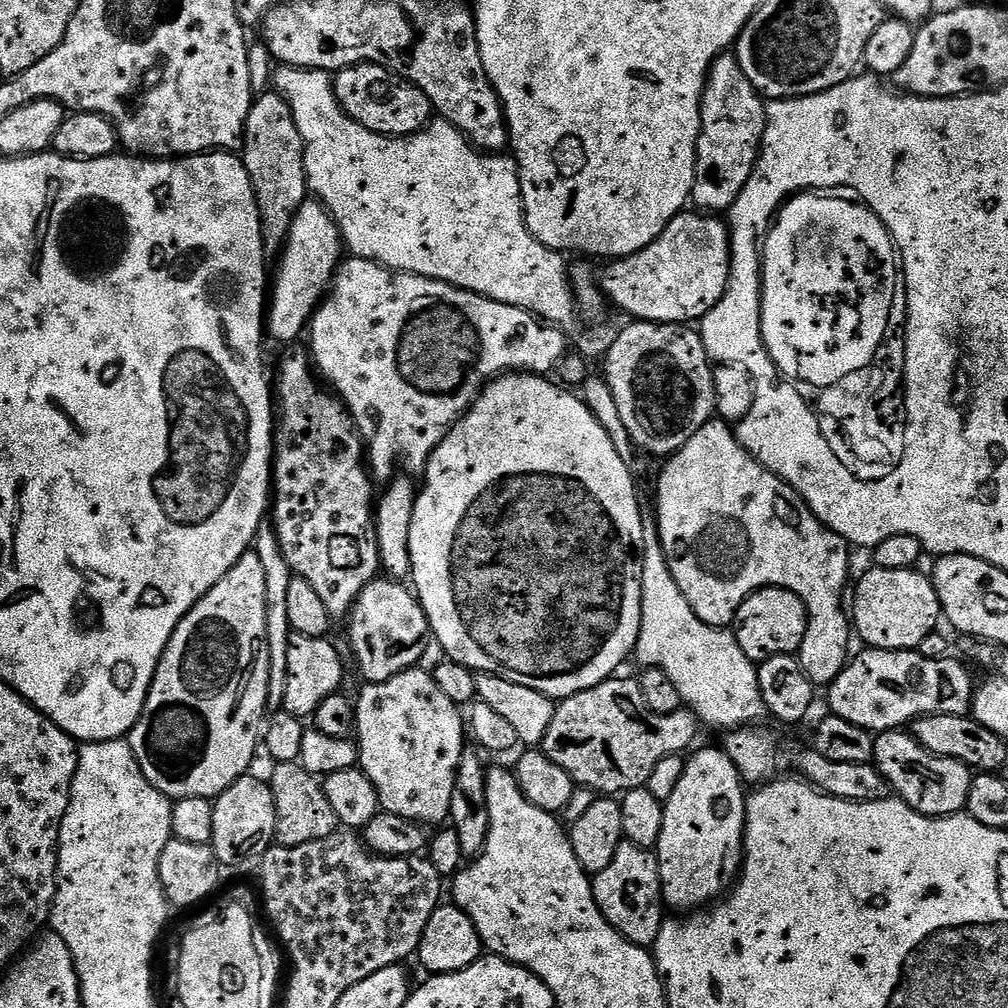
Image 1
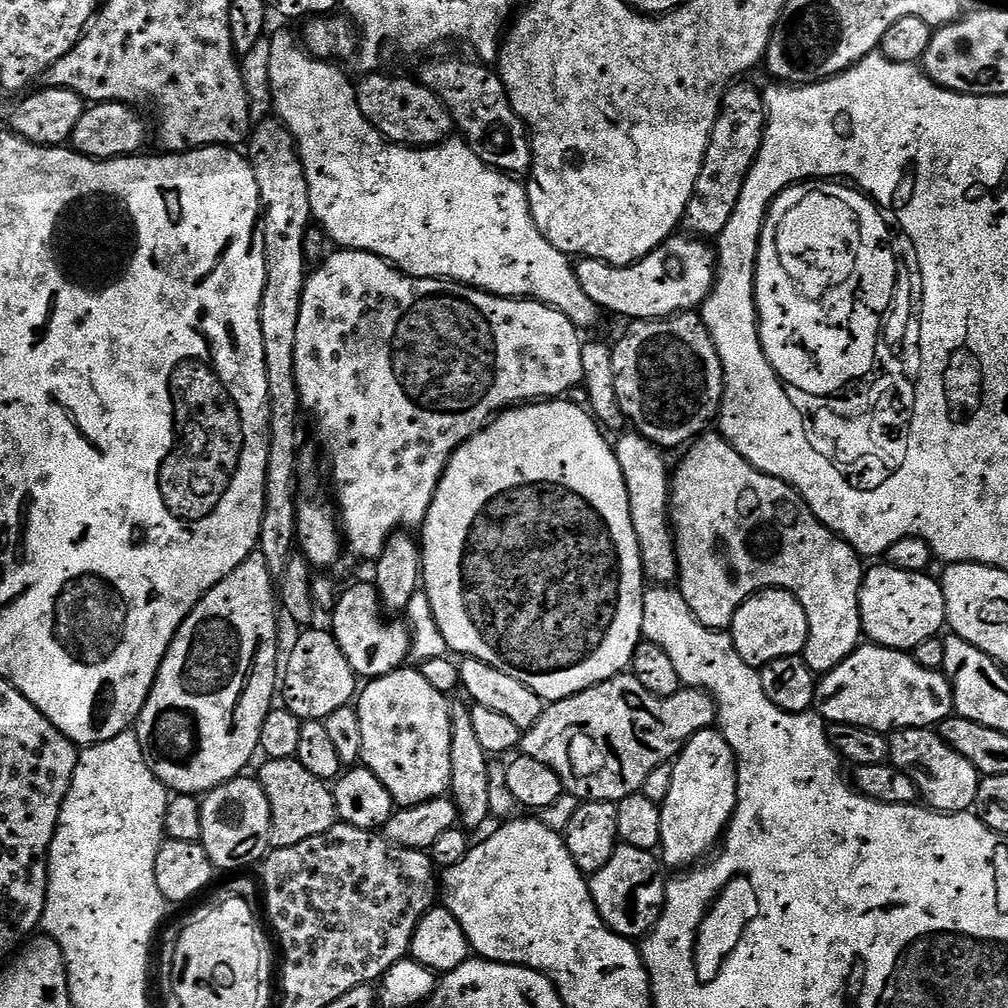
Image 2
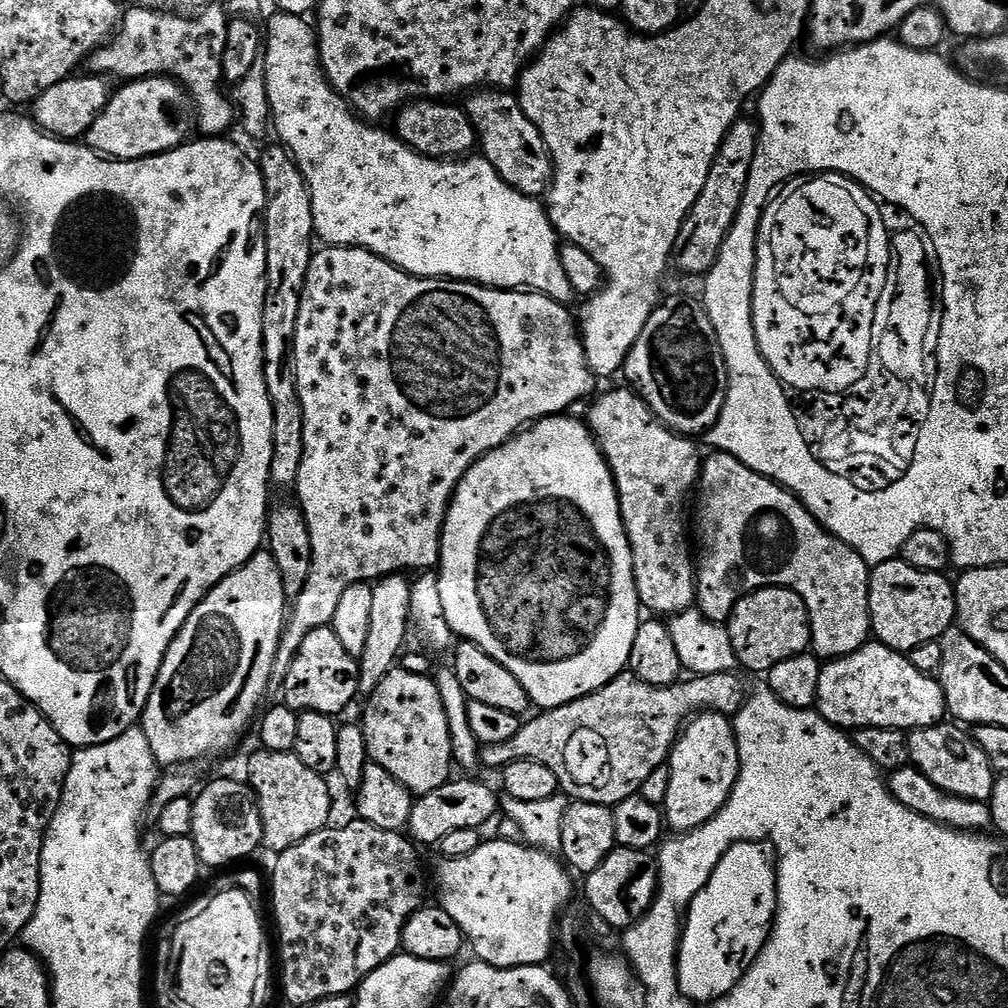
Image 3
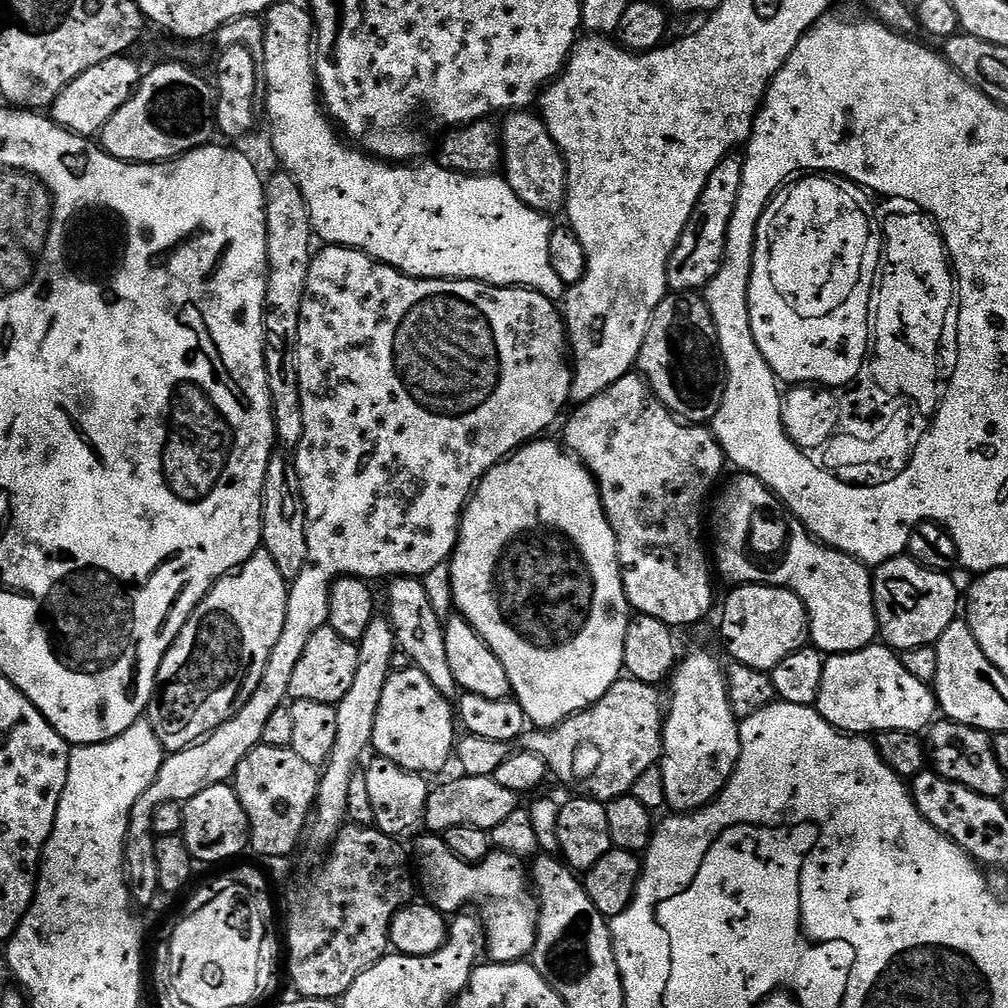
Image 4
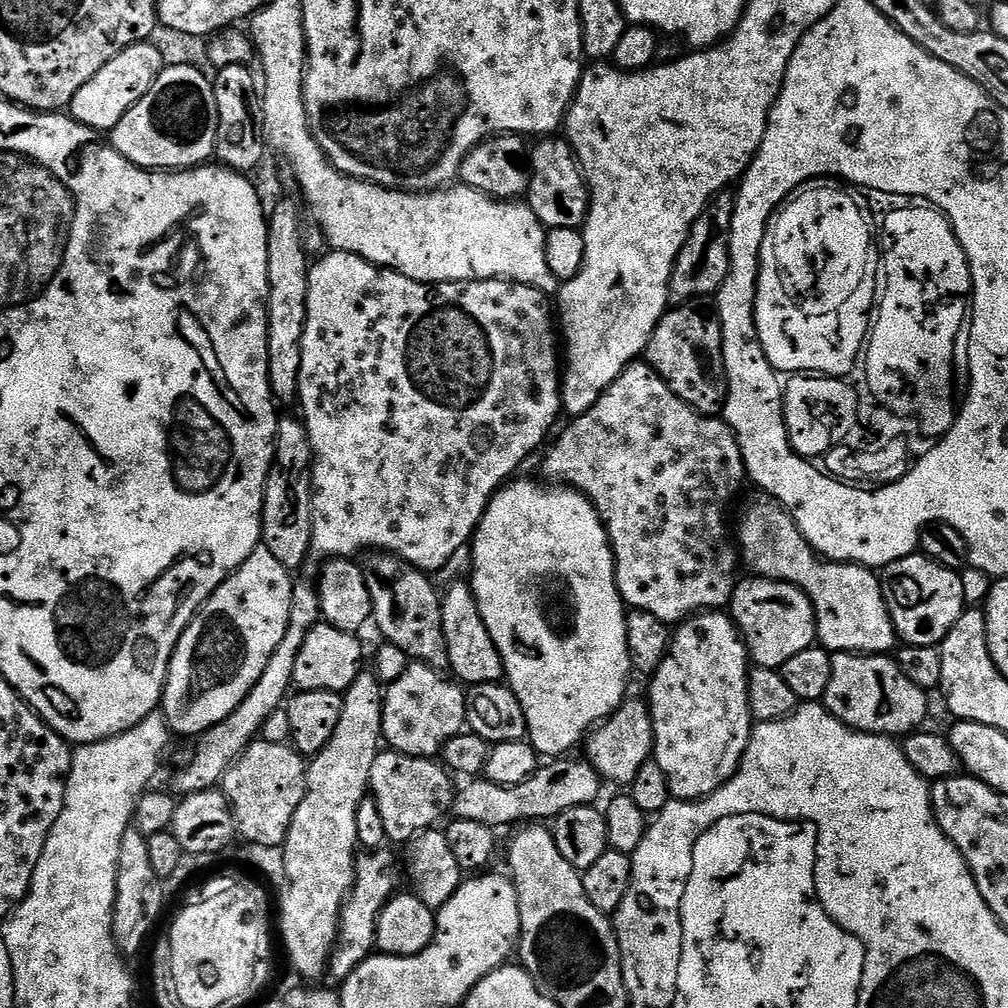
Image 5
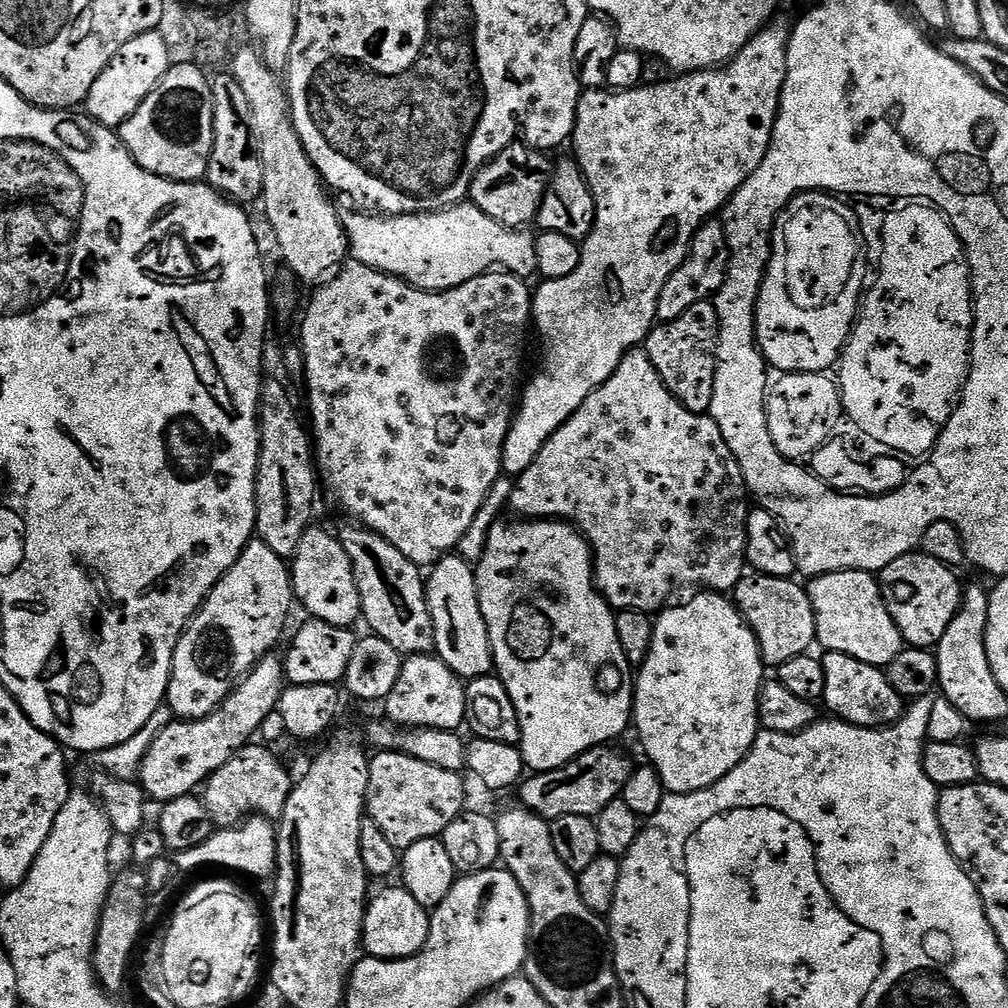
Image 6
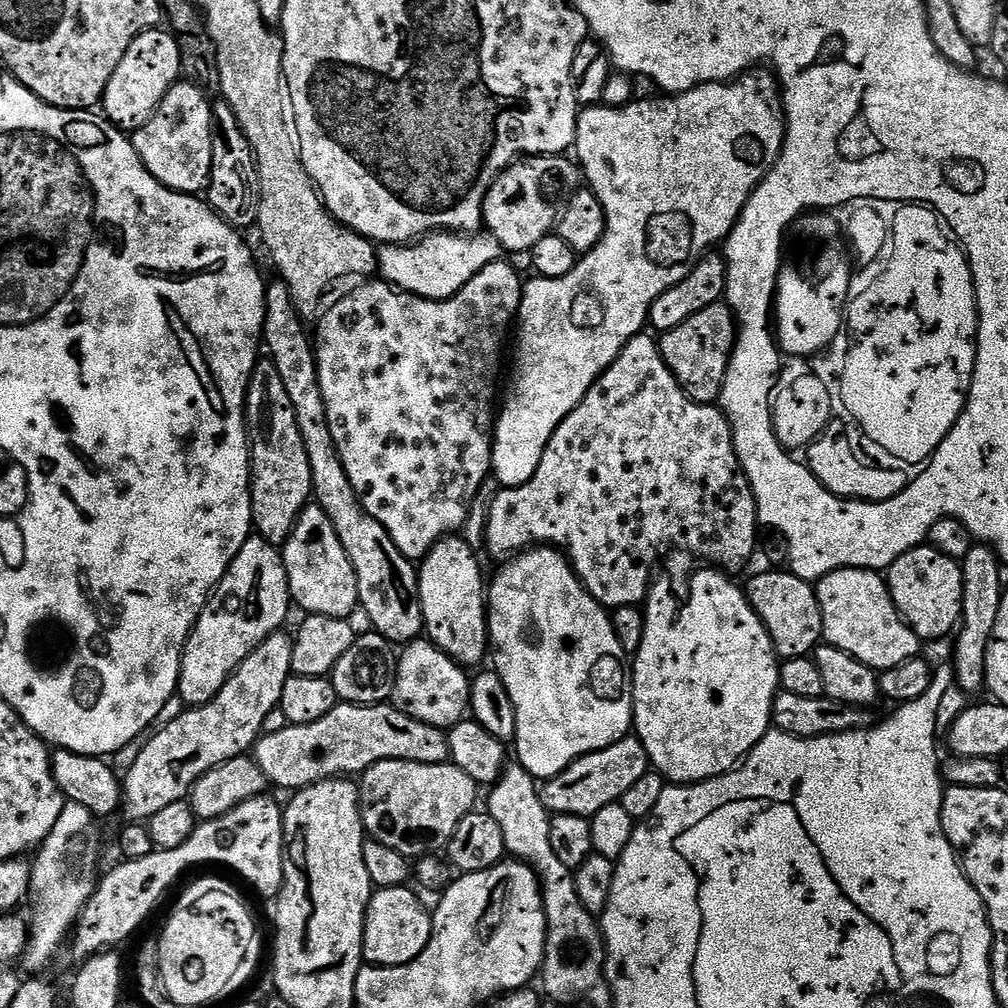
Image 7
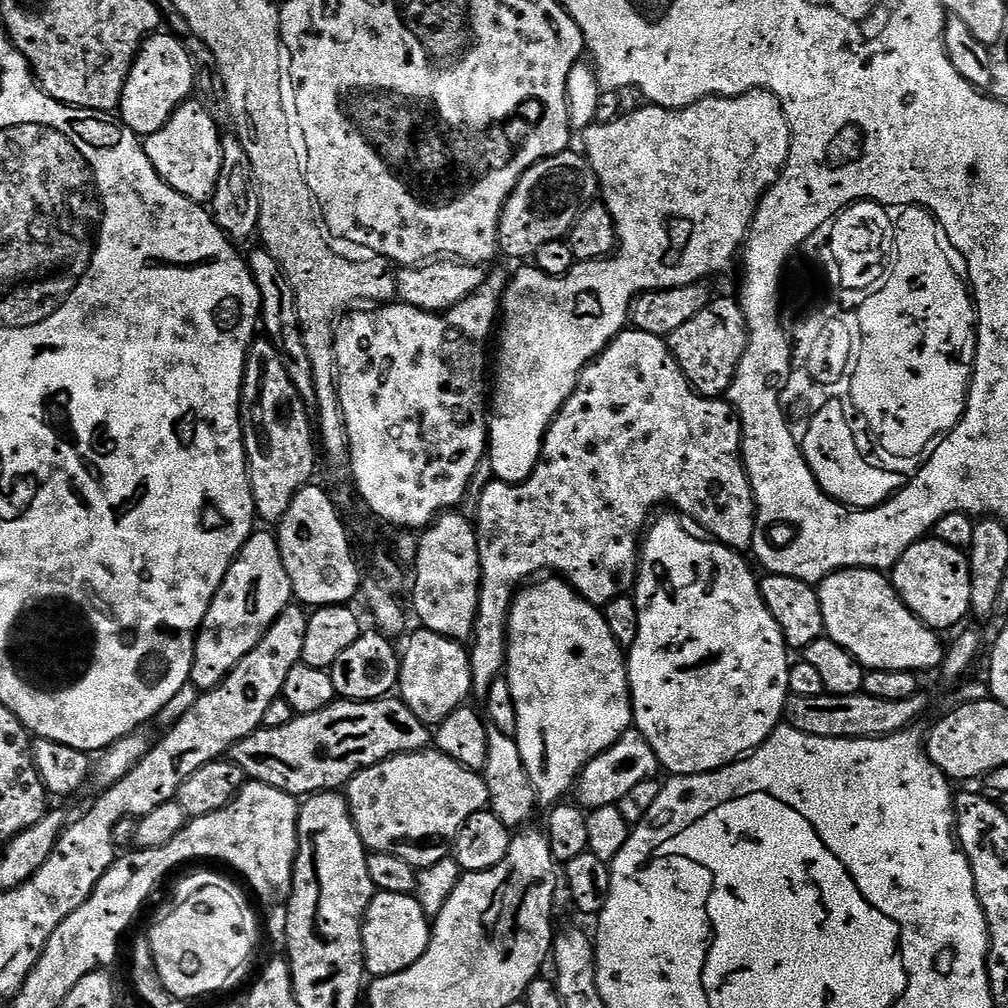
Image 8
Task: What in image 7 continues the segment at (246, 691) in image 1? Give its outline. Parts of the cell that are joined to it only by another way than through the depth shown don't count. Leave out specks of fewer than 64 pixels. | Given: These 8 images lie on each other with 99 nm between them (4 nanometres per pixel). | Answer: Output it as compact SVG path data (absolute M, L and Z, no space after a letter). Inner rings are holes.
M249 536L228 567L228 573L220 579L202 614L196 619L196 627L192 629L188 645L184 647L178 694L185 705L210 703L237 666L267 636L273 636L285 627L288 604L290 608L288 575L281 549L261 536Z

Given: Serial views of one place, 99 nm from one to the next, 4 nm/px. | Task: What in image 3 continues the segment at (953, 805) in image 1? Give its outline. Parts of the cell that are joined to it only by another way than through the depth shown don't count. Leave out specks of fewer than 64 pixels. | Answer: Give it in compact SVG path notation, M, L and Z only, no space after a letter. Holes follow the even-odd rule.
M941 722L929 728L914 728L907 733L911 767L922 770L922 774L926 774L926 778L930 778L934 786L946 790L946 794L985 802L991 800L997 773L990 766L990 758L986 758L982 746L978 746L971 731L965 730L959 723L948 723Z

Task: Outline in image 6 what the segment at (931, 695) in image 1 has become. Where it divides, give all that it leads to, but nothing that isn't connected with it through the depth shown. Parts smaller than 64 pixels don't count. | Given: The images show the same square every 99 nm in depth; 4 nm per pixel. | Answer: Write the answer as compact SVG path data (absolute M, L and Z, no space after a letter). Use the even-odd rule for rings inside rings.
M825 651L822 659L826 670L826 690L822 704L832 711L829 713L833 717L850 724L857 724L859 728L887 728L889 724L895 724L904 715L906 701L896 693L894 686L890 686L887 671L881 670L874 664L863 664L860 660L850 658L841 652Z

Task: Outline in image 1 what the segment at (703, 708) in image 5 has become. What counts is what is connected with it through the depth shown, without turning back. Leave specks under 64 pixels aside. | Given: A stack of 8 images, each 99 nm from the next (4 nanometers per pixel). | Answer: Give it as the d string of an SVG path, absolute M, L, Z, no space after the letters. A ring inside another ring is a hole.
M723 747L695 752L687 757L674 794L663 801L662 834L654 849L660 861L664 903L669 909L700 910L711 905L725 891L724 876L729 882L735 881L744 862L746 785Z

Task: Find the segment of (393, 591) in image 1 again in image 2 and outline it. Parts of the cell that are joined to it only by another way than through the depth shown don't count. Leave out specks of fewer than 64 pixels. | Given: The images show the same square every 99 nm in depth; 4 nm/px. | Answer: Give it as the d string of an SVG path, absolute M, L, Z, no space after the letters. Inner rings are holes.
M375 583L356 584L344 593L339 593L334 607L331 609L332 625L330 631L335 636L338 646L342 646L342 654L346 654L346 662L356 671L357 677L375 678L396 671L409 659L412 634L407 623L391 624L382 615L382 605L376 595Z

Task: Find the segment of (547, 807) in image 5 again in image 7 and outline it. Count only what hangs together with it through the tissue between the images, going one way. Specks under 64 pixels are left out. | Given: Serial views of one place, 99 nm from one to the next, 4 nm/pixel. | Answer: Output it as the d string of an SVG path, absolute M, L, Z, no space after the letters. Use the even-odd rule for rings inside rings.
M629 734L608 748L578 758L570 767L562 770L562 774L543 781L540 797L549 813L591 818L598 814L598 810L602 810L602 806L610 806L620 801L626 790L630 790L630 786L634 786L634 782L638 782L638 778L642 778L649 771L650 761L643 742Z

